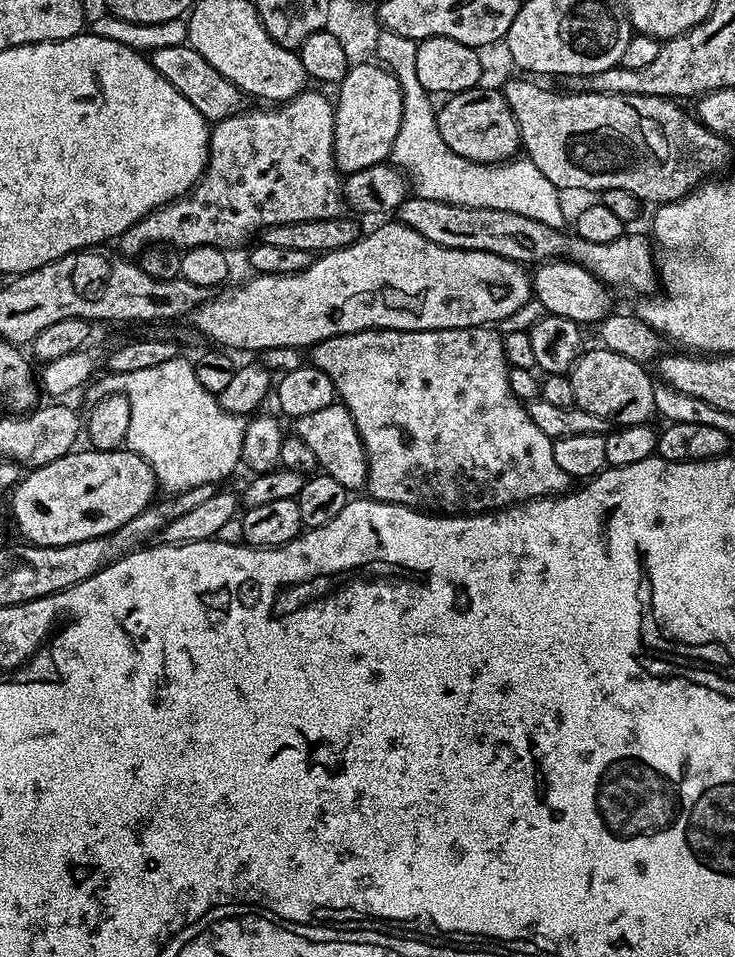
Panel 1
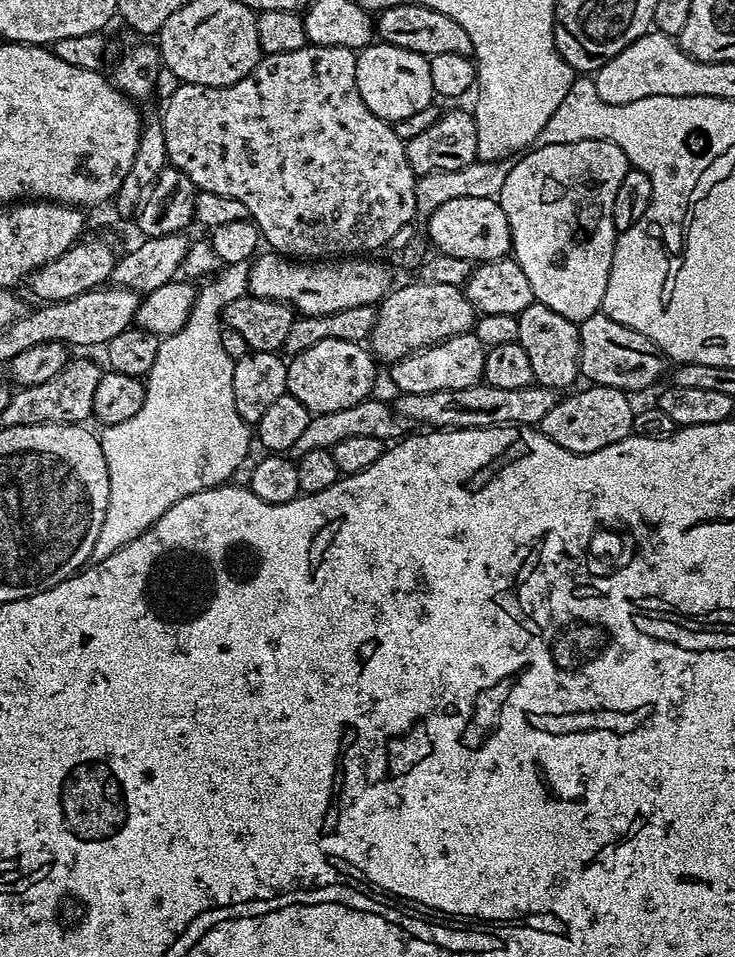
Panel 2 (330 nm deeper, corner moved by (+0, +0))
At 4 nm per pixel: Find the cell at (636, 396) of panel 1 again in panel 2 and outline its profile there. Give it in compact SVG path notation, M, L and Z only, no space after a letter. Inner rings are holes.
M533 302L516 317L518 342L530 358L537 384L557 390L568 390L580 376L580 330L574 321L568 321L561 314L546 306Z

